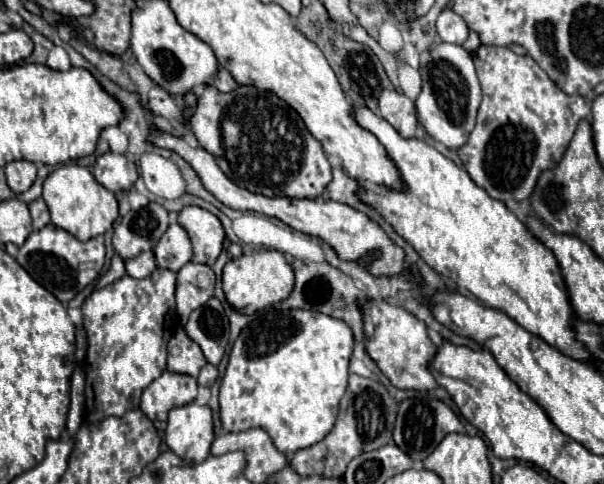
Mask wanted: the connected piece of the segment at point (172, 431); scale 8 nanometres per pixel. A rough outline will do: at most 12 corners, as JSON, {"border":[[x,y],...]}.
{"border":[[209,407],[169,411],[165,443],[189,463],[209,457]]}

